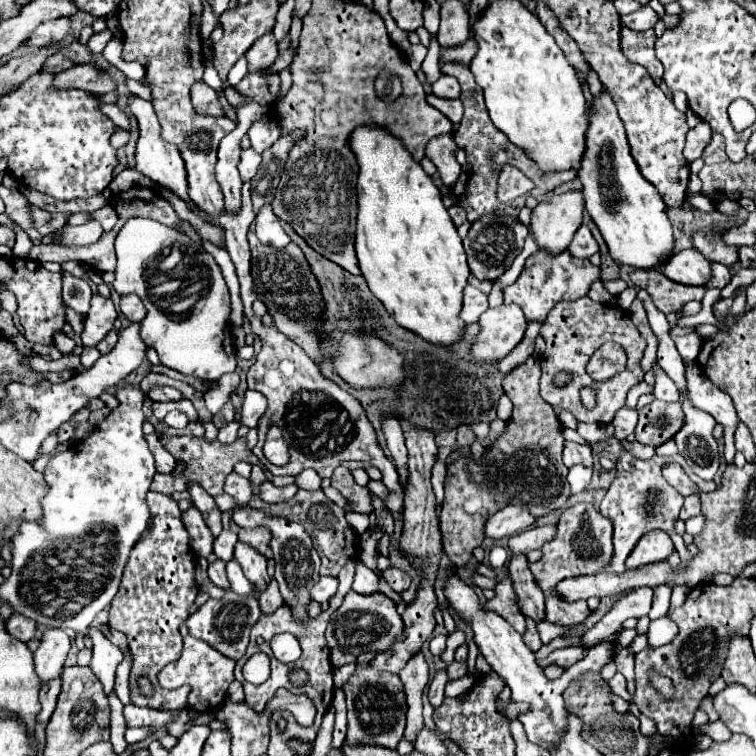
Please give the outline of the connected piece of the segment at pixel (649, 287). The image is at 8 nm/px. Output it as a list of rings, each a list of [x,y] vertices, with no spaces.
[[[642,269],[632,271],[630,281],[634,287],[646,289],[648,295],[652,297],[654,305],[666,315],[672,311],[678,311],[688,301],[700,301],[706,291],[706,287],[678,285],[678,283],[670,281],[666,275],[662,275],[660,271],[654,271],[654,273],[646,273]]]

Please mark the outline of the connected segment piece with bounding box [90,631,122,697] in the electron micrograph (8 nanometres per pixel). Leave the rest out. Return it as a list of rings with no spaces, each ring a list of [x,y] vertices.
[[[98,631],[94,635],[94,643],[96,643],[96,647],[94,647],[94,657],[92,657],[90,669],[98,677],[98,681],[102,683],[104,695],[110,697],[110,693],[114,691],[114,671],[122,659],[122,651],[118,647],[114,647],[114,651],[106,653],[106,639]]]

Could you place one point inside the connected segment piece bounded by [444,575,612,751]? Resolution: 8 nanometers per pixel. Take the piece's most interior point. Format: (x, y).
(545, 722)

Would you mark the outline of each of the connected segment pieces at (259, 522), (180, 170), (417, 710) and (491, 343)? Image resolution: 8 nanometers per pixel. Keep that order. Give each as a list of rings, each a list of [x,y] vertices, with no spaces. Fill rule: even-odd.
[[[234,507],[232,511],[232,521],[238,525],[238,527],[244,527],[244,529],[254,529],[254,527],[266,527],[272,535],[270,539],[270,547],[272,547],[272,553],[274,553],[274,563],[276,563],[276,581],[280,585],[280,593],[284,597],[286,603],[292,605],[292,613],[298,615],[298,617],[308,617],[306,615],[306,603],[310,601],[308,595],[310,595],[310,589],[314,587],[314,583],[320,579],[318,575],[318,569],[320,569],[320,557],[318,557],[318,551],[314,549],[312,545],[312,539],[310,535],[302,529],[302,525],[294,523],[294,521],[288,521],[288,519],[282,519],[282,517],[272,517],[272,515],[266,515],[264,511],[260,509],[252,509],[252,507]]]
[[[132,97],[130,99],[130,111],[136,115],[138,125],[140,125],[140,139],[138,139],[138,147],[136,147],[136,169],[142,175],[146,175],[148,179],[152,179],[154,183],[158,183],[162,187],[168,187],[174,195],[178,195],[188,205],[188,209],[194,211],[194,203],[188,197],[188,181],[186,181],[184,159],[182,159],[176,145],[166,143],[160,137],[160,123],[158,123],[158,117],[156,117],[156,111],[154,111],[152,103],[144,101],[140,97]]]
[[[418,651],[412,655],[412,659],[406,663],[406,667],[402,669],[402,673],[398,673],[404,689],[406,689],[406,701],[408,701],[408,723],[406,723],[406,733],[404,737],[414,743],[416,735],[420,733],[420,729],[424,729],[422,723],[422,691],[428,683],[428,665],[424,655]]]
[[[500,305],[496,309],[488,309],[486,313],[482,313],[480,325],[482,331],[478,335],[478,343],[472,347],[472,357],[476,361],[500,361],[518,345],[518,341],[522,341],[528,321],[518,305]]]

